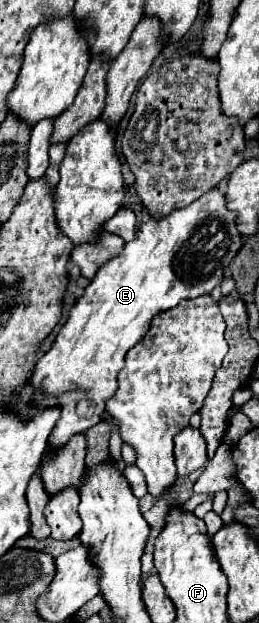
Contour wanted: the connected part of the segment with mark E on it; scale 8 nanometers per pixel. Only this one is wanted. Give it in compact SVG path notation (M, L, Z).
M212 187L188 207L176 209L164 217L150 217L138 227L136 237L124 243L124 249L98 269L96 277L84 289L84 295L72 307L70 317L56 335L52 349L36 363L30 377L30 383L36 389L36 407L62 407L62 417L58 419L48 439L52 447L62 447L74 433L84 433L100 421L104 403L116 391L116 375L124 365L126 351L146 335L156 313L176 307L182 299L194 299L198 295L210 293L222 281L224 269L232 263L242 247L242 235L236 227L236 217L238 213L226 207L226 197L220 193L220 189Z

